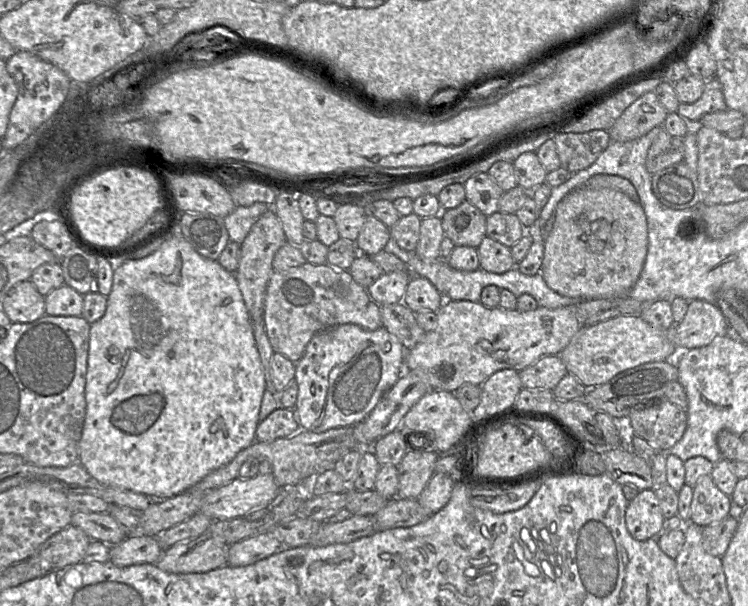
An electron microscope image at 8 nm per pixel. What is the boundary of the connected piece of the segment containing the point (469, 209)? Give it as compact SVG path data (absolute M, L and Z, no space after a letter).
M465 200L456 208L442 210L441 222L444 237L448 237L455 246L478 248L486 236L486 219L487 216L481 213L477 207Z

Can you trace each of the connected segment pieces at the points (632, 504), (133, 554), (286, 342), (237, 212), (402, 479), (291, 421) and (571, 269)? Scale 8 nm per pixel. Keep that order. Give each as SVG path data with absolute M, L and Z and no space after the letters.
M645 489L628 502L625 520L627 530L638 541L656 538L662 533L664 517L653 489Z
M127 536L119 544L111 546L109 561L119 567L155 564L163 551L155 536Z
M306 262L285 271L273 270L264 300L264 325L273 351L284 355L296 364L309 341L318 332L342 324L355 324L368 331L383 327L380 306L371 299L366 289L355 282L348 270L336 270L328 263L314 265Z
M261 202L248 207L237 206L229 215L224 217L224 224L230 241L241 245L253 224L270 208L271 206Z
M408 450L398 464L398 492L402 499L417 499L435 473L440 454L433 451Z
M279 407L257 426L255 441L268 443L306 431L299 426L294 409Z
M584 184L556 206L552 230L544 241L540 269L547 285L574 299L628 297L638 281L648 249L645 212L639 202L614 189L589 189Z

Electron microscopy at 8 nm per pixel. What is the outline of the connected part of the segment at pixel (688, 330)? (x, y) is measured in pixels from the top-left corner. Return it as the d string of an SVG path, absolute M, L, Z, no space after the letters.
M703 300L689 301L683 320L667 331L667 338L679 351L691 350L709 345L716 337L728 334L728 322L717 305Z

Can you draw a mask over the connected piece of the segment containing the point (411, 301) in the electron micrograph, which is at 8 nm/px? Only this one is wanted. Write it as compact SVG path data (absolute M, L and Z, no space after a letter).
M412 276L402 302L414 313L438 311L445 301L444 296L426 278Z

